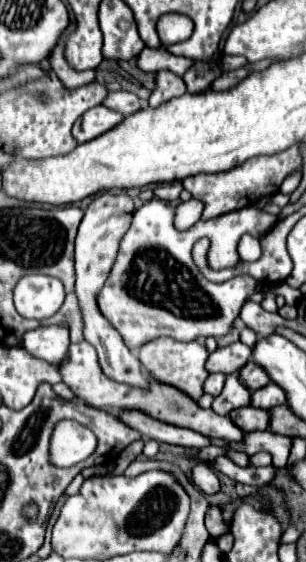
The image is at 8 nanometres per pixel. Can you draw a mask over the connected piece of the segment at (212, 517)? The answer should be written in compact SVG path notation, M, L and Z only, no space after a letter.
M210 506L206 512L206 530L212 538L220 538L224 532L228 532L228 524L222 518L222 510L218 506Z

